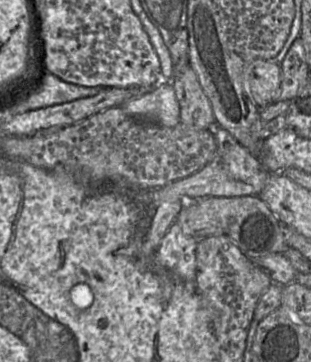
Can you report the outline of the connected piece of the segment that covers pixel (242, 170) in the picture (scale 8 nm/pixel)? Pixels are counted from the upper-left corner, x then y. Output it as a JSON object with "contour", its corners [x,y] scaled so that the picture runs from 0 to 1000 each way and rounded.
{"contour":[[[688,348],[688,356],[675,359],[698,395],[698,412],[678,445],[608,489],[540,506],[521,519],[486,525],[486,561],[495,572],[498,564],[566,550],[608,555],[678,541],[833,541],[862,503],[868,475],[855,472],[833,439],[768,398],[723,356]]]}

